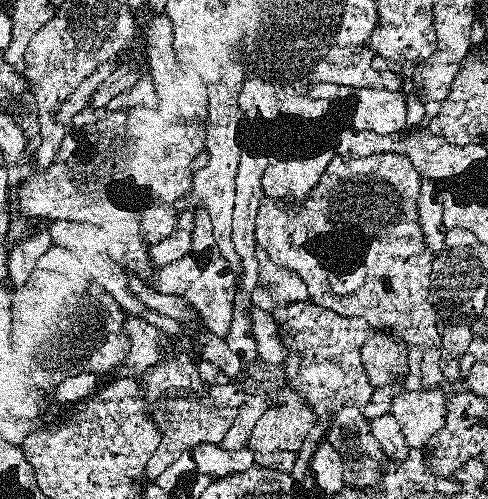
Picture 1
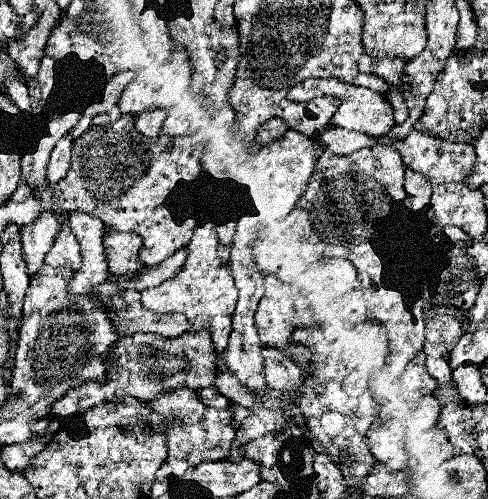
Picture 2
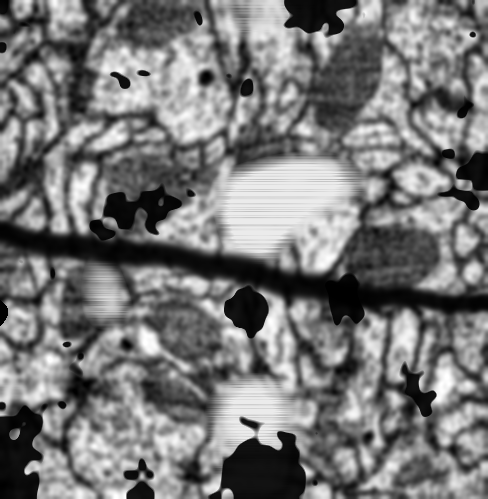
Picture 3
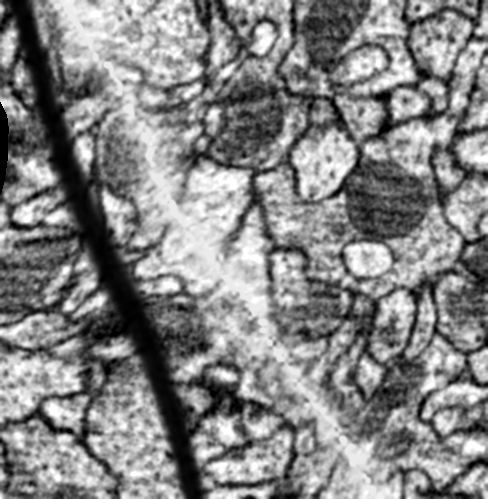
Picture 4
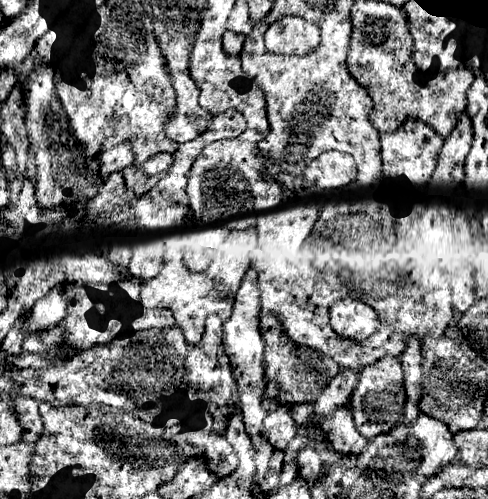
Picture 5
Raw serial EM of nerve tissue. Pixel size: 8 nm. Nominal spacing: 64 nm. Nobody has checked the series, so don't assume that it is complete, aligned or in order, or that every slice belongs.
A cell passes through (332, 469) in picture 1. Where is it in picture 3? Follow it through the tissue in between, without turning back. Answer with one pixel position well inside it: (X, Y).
(342, 455)

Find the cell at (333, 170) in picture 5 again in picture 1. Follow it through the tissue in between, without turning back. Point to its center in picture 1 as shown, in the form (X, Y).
(383, 111)

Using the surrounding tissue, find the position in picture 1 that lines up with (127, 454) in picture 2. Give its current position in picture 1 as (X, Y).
(126, 433)

